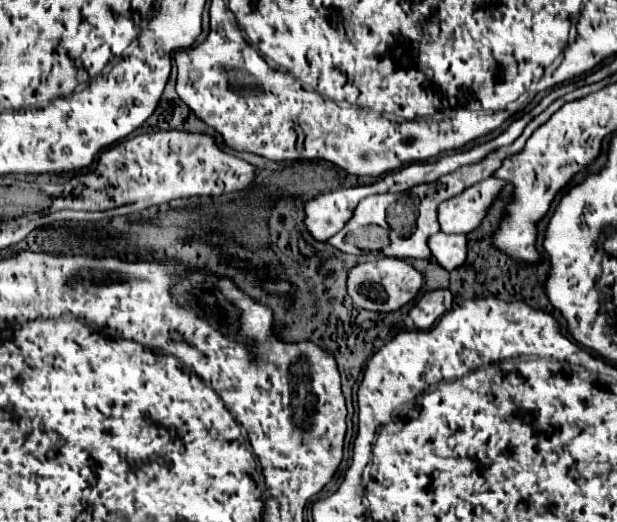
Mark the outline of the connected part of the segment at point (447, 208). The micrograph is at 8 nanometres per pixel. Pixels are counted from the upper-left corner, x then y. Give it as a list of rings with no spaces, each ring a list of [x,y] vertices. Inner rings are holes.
[[[496,177],[480,181],[438,207],[438,221],[444,233],[470,233],[484,221],[488,209],[508,183]]]

